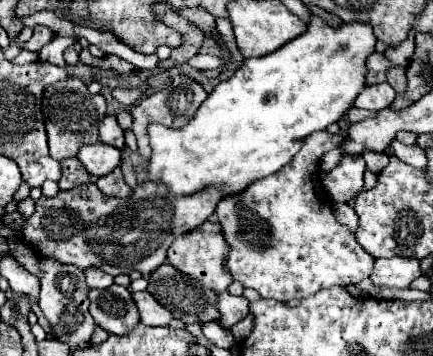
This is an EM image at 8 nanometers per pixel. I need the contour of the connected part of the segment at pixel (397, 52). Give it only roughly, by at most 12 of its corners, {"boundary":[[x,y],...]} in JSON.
{"boundary":[[416,32],[384,52],[394,65],[407,67],[415,49]]}

